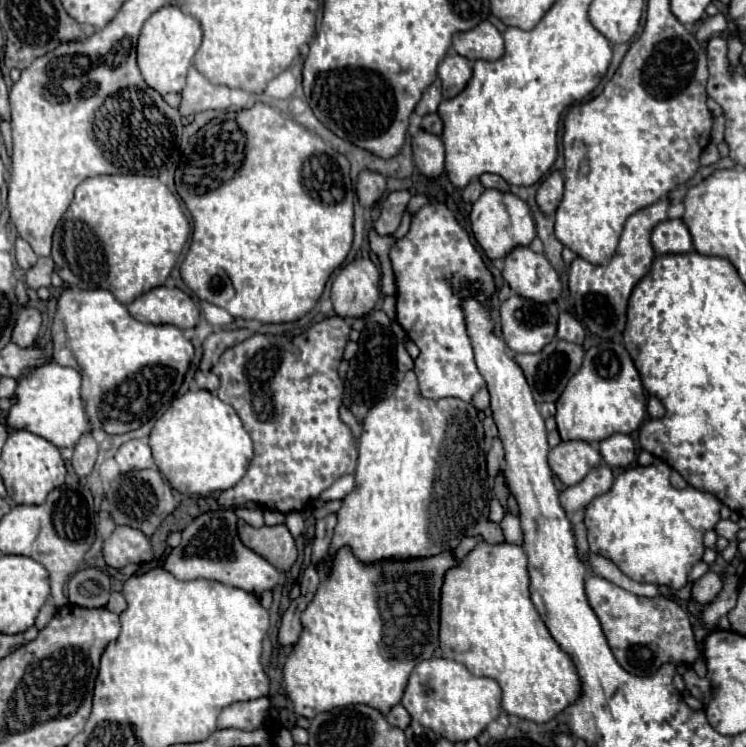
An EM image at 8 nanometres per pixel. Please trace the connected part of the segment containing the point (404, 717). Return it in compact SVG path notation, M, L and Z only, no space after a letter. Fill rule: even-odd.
M397 704L397 706L393 706L389 710L387 722L391 722L391 726L399 726L401 730L405 730L409 726L409 722L411 722L411 716L409 716L409 712L401 704Z

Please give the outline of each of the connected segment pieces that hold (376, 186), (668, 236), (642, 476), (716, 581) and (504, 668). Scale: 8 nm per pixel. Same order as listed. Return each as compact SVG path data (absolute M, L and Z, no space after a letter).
M363 170L357 182L357 198L363 208L373 208L387 190L387 180L381 174Z
M665 220L655 226L651 234L655 254L685 254L693 250L691 234L681 220Z
M655 458L649 466L631 466L623 470L617 478L613 488L597 496L589 508L585 508L585 526L587 526L587 540L591 546L591 552L611 560L625 576L629 576L635 582L651 582L657 586L669 586L673 590L681 590L687 580L691 568L701 560L705 546L703 536L707 530L713 530L719 522L719 508L721 502L709 494L695 490L691 486L683 490L675 490L669 484L669 466Z
M707 572L703 578L693 582L691 598L705 606L705 604L711 604L717 598L719 590L721 590L721 576L717 576L715 572Z
M483 540L459 562L459 566L447 570L441 594L439 642L445 658L465 664L475 676L487 676L499 682L505 696L503 710L507 714L533 722L549 722L579 696L579 676L571 658L551 638L529 598L527 554L523 546L509 542L489 544Z

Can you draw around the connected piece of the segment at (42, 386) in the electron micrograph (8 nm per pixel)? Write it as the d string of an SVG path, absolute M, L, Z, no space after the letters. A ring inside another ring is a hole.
M43 364L35 370L31 370L25 378L19 380L15 396L17 402L9 410L7 422L13 428L29 430L33 434L39 434L41 438L47 438L49 442L55 442L59 448L73 448L75 442L87 432L91 432L91 424L85 416L85 402L81 396L81 374L75 368L59 366L59 364Z

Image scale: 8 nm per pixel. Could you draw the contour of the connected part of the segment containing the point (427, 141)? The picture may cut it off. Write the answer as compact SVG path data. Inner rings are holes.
M419 130L411 146L413 146L415 168L419 170L419 174L427 178L439 178L445 168L445 150L441 138Z

